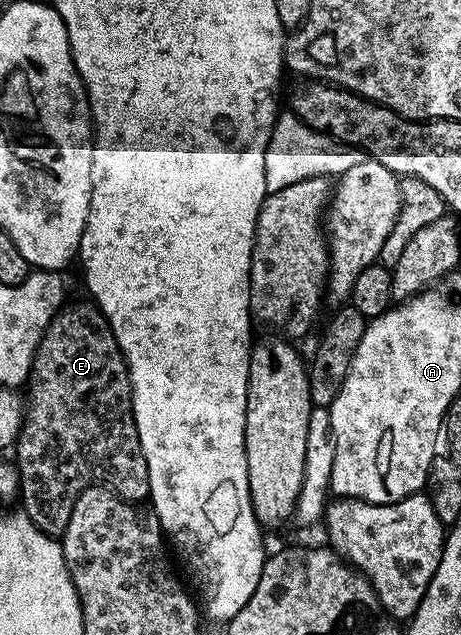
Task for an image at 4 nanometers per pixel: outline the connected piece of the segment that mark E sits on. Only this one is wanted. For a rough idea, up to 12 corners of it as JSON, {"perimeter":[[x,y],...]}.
{"perimeter":[[89,301],[54,315],[18,433],[21,509],[60,536],[105,484],[149,499],[130,369]]}

